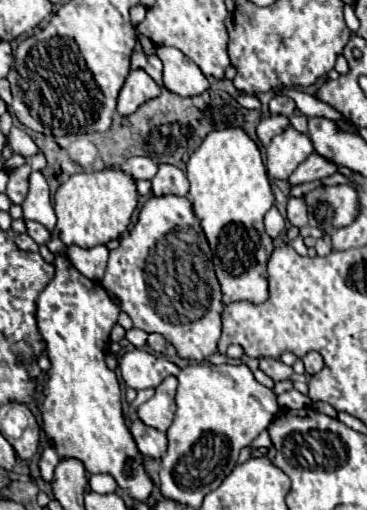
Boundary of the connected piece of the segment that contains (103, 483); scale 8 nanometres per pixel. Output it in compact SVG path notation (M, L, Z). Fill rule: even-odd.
M92 474L90 488L98 494L108 494L108 492L114 492L118 488L118 484L114 482L114 478L110 478L110 474Z

